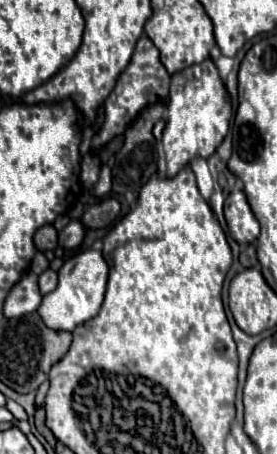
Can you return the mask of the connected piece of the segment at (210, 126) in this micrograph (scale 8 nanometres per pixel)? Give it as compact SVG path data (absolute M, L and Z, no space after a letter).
M212 58L194 64L172 76L170 82L170 104L168 122L164 128L164 152L168 164L168 178L174 178L194 158L210 158L216 146L228 132L230 122L230 100L226 88L220 82L218 70Z

